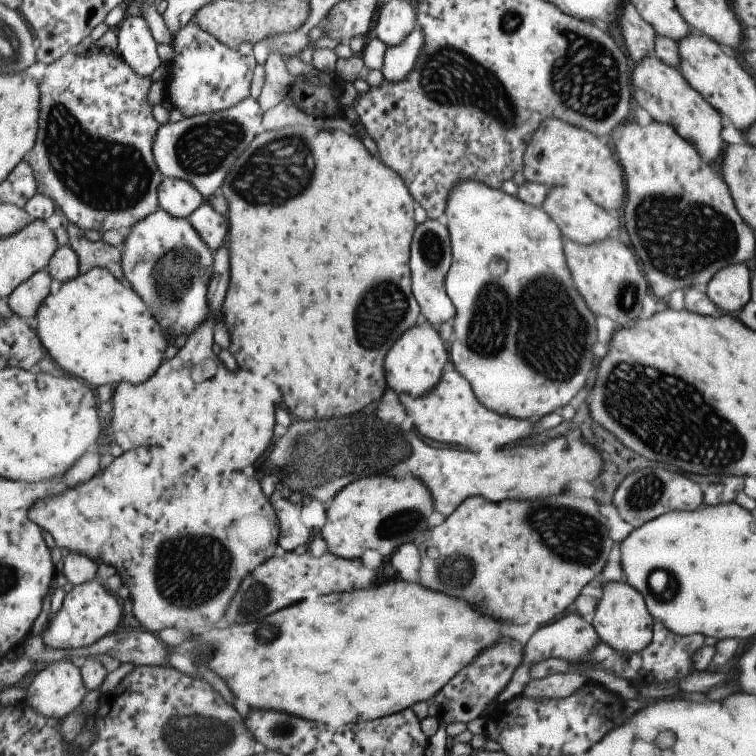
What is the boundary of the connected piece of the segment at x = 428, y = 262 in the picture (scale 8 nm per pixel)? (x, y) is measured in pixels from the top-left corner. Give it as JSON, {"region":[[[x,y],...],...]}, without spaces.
{"region":[[[427,219],[416,230],[413,240],[413,292],[421,304],[426,321],[438,328],[447,320],[457,318],[456,304],[448,294],[446,282],[454,263],[452,235],[444,220]]]}

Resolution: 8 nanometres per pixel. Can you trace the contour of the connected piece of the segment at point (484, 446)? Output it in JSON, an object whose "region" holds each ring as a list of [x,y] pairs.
{"region":[[[446,370],[441,378],[440,385],[432,393],[425,394],[423,398],[411,398],[409,394],[400,394],[399,404],[405,408],[408,420],[425,437],[435,441],[450,444],[481,454],[491,456],[495,450],[503,446],[513,446],[533,432],[533,424],[527,420],[515,420],[511,416],[498,414],[489,410],[473,391],[472,384],[457,370]]]}

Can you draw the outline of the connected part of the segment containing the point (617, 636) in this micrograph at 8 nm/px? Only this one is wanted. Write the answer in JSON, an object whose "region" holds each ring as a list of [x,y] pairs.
{"region":[[[626,582],[601,584],[601,598],[597,601],[591,620],[592,628],[599,636],[600,642],[624,654],[639,652],[651,642],[654,622],[639,591],[633,590]]]}

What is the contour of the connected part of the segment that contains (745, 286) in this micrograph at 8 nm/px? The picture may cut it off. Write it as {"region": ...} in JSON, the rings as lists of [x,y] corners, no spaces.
{"region":[[[745,263],[725,266],[713,274],[709,280],[705,295],[723,312],[737,312],[750,294],[750,276]]]}

